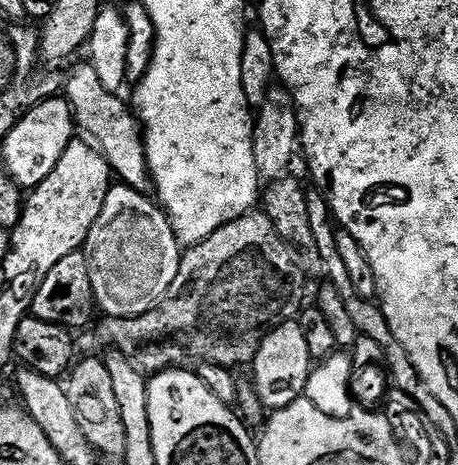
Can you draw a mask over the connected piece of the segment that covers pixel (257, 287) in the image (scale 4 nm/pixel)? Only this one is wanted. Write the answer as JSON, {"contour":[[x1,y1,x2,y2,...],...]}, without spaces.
{"contour":[[251,211,245,213,240,219,220,227,208,239,201,241,199,245,189,246,182,254,180,271,176,275,176,279,172,279,172,287,168,287,166,296,153,309,149,309,142,317,116,317,103,320,104,323,99,327,98,333,102,337,107,337,114,344,113,348,117,352,124,354,135,367,141,369,143,374,146,375,160,373,164,369,194,367,199,363,219,365,228,370,233,370,235,368,234,365,249,366,253,362,256,351,260,351,262,338,276,327,283,325,284,322,295,320,301,314,304,308,304,302,302,302,302,280,304,280,304,274,299,269,298,264,294,262,292,251,286,246,284,239,280,239,280,235,276,235,276,227,272,223,272,219,268,219,268,215,264,211]]}

